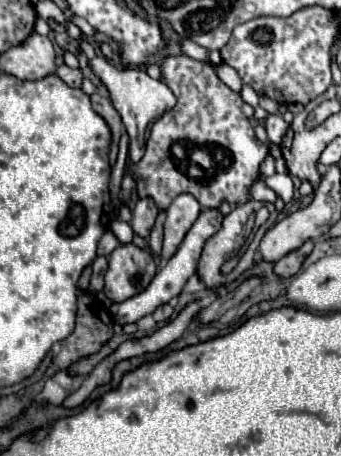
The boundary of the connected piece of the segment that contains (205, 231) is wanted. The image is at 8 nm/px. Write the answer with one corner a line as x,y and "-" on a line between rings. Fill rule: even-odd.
214,208
214,210
202,210
200,216
198,216
198,220
194,222
194,226
188,230
186,238
182,240
180,248
176,250
176,254
174,254
174,256
168,260
168,264
154,276
154,280
150,282
150,286
148,286
142,294
136,294
134,298
128,298
128,300
124,300
124,302
120,302
120,304
112,304
110,310
112,310
112,314
114,314
114,320
116,320
118,324
122,324
122,326
128,324
128,322
136,322
136,320
140,320
142,316
152,314
160,304
166,304
170,298
178,296
180,290
182,290
182,286
186,284
186,280
196,272
198,258
200,258
200,252
202,252
204,242
220,230
222,218
224,218
224,216
222,216
222,212
220,212
218,208

